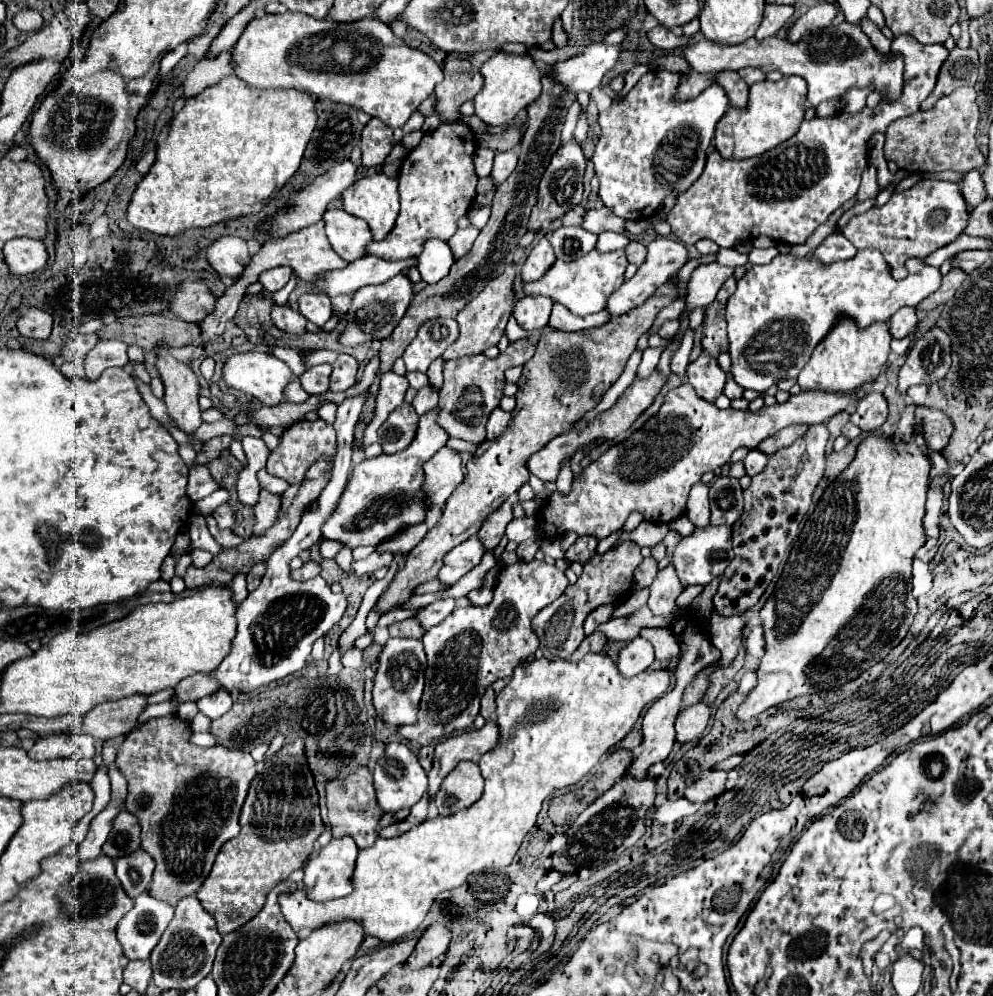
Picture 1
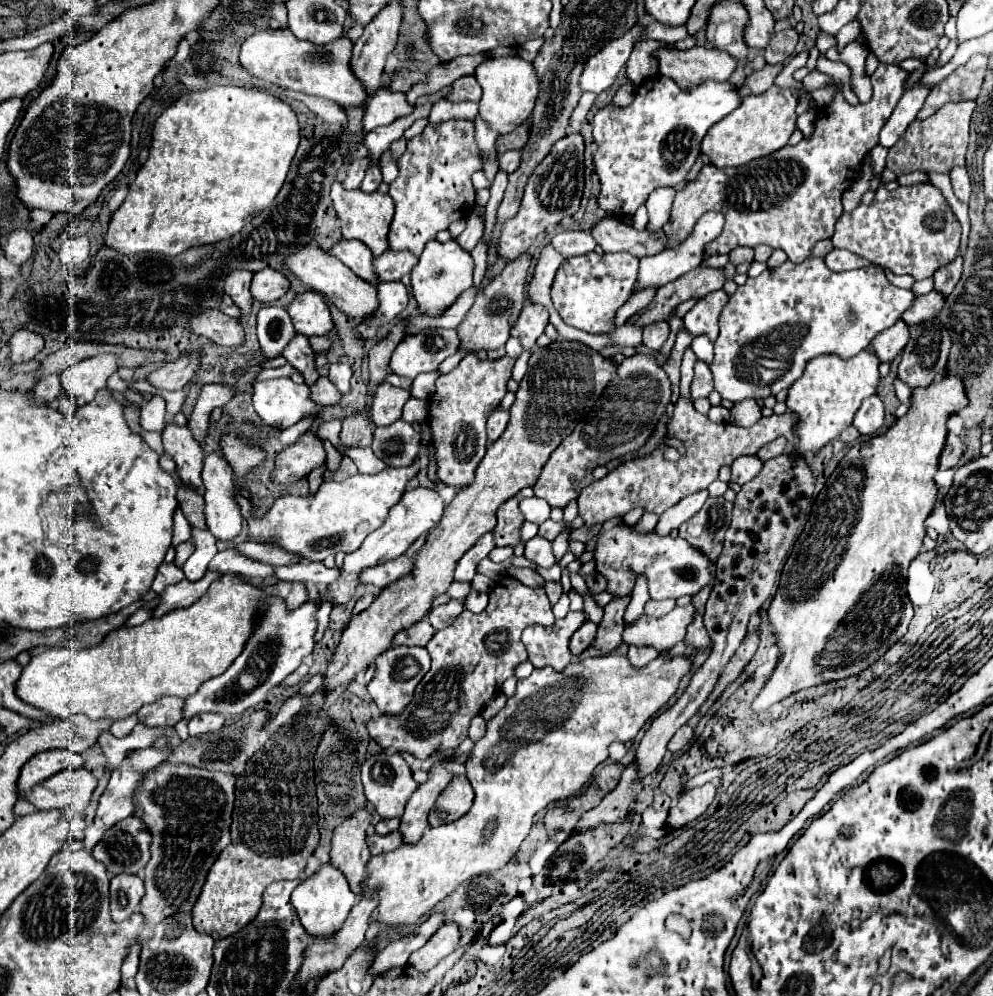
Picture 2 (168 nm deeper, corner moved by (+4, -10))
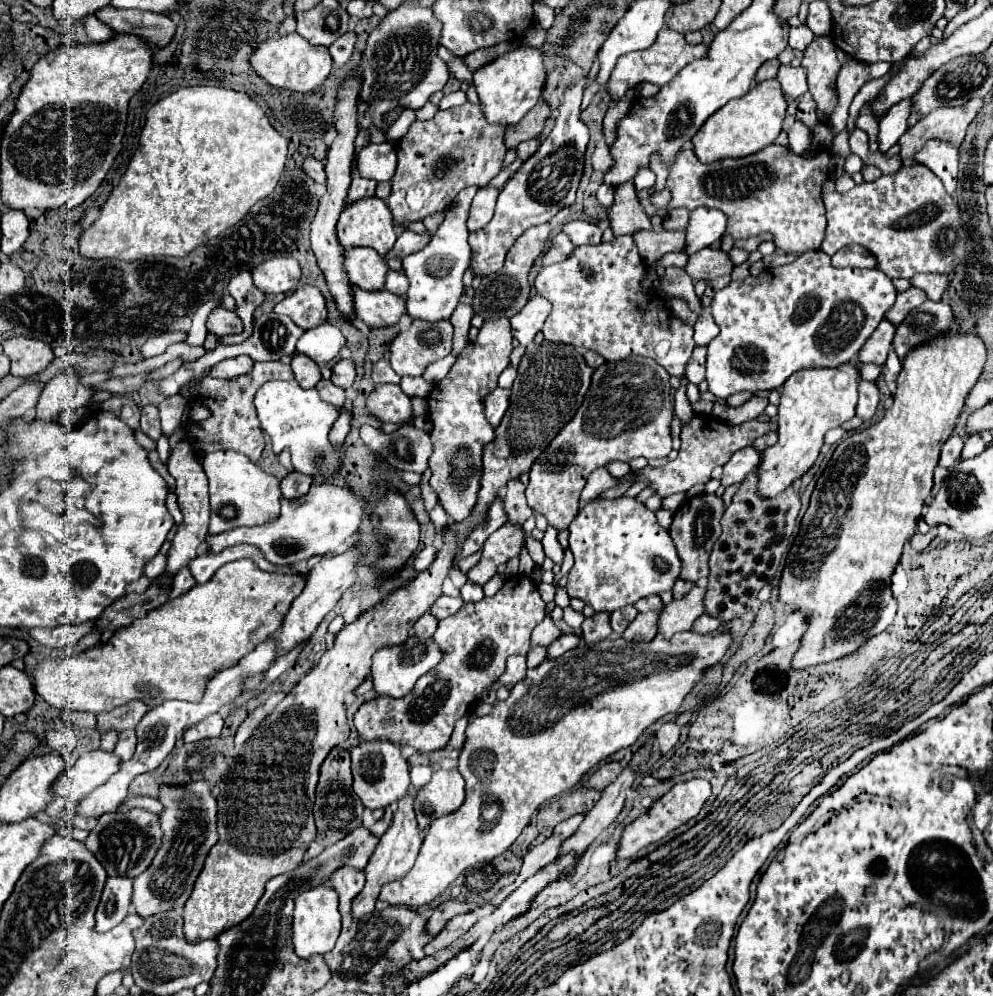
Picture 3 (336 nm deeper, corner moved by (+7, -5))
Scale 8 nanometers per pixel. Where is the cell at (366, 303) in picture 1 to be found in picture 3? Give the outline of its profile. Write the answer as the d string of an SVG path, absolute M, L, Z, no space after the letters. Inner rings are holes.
M387 272L387 282L385 282L385 290L389 290L395 296L405 296L407 292L407 276L403 272Z

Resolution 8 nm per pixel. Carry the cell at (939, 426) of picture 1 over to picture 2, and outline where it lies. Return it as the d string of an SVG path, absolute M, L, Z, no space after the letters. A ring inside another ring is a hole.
M948 433L946 447L944 447L942 455L940 455L940 469L950 469L950 467L954 467L954 465L960 461L960 457L964 455L964 449L966 449L964 441L962 441L958 435Z

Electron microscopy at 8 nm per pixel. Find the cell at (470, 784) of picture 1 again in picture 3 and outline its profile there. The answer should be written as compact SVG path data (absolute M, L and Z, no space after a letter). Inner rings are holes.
M459 770L435 772L431 782L419 790L415 800L415 814L421 832L425 832L435 818L455 812L455 808L459 808L463 800L465 800L465 780L459 774Z

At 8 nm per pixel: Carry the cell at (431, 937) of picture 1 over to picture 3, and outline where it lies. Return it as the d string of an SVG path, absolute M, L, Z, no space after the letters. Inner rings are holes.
M467 912L467 914L459 914L455 918L451 918L445 928L423 948L425 956L433 956L437 954L441 948L449 946L451 942L455 942L461 934L465 934L473 924L477 922L477 914L475 912Z

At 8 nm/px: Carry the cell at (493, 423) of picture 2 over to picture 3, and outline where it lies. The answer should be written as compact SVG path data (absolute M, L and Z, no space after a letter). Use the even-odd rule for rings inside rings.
M497 388L495 392L491 392L487 398L485 398L485 416L487 416L487 422L497 428L505 410L509 406L509 390L503 390L503 388Z

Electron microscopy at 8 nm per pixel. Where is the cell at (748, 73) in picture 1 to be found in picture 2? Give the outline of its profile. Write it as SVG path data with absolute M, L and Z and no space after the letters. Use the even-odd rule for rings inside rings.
M776 63L776 65L764 65L762 69L758 71L752 71L748 77L746 77L746 85L748 89L754 93L754 95L760 95L764 93L768 87L772 87L776 75L782 71L784 63Z

